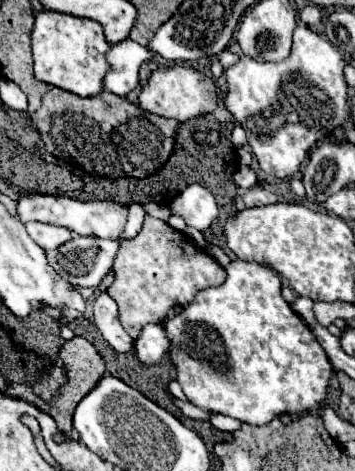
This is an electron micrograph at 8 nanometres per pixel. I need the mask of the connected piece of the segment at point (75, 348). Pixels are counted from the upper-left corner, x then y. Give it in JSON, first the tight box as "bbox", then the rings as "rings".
{"bbox":[40,336,106,434],"rings":[[[74,336],[72,340],[66,340],[64,346],[60,348],[60,354],[58,354],[58,360],[56,360],[56,366],[46,382],[46,388],[48,392],[42,392],[40,398],[44,402],[48,402],[50,406],[50,414],[52,416],[58,416],[54,418],[58,422],[58,428],[64,432],[64,434],[70,434],[72,430],[72,414],[74,414],[74,408],[78,406],[78,402],[82,400],[82,396],[86,396],[86,392],[90,392],[90,388],[94,388],[94,384],[106,374],[106,366],[104,366],[104,360],[102,356],[96,352],[96,348],[80,338],[80,336]]]}

